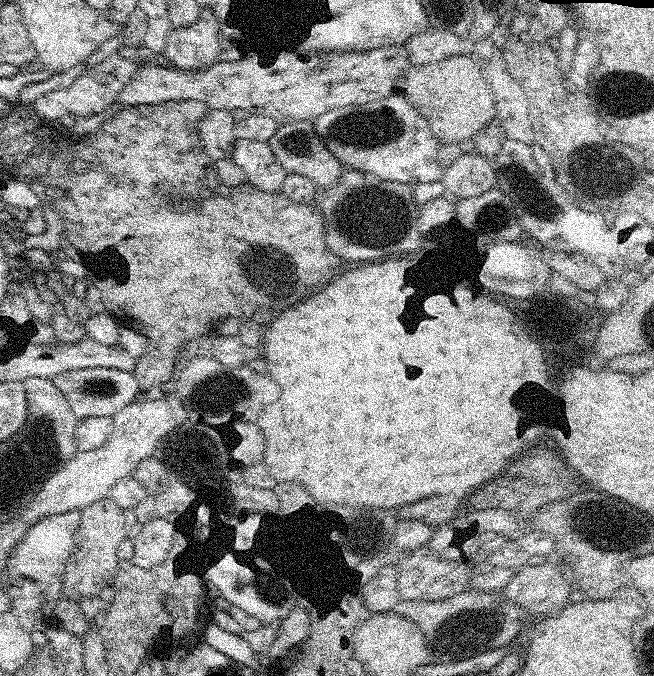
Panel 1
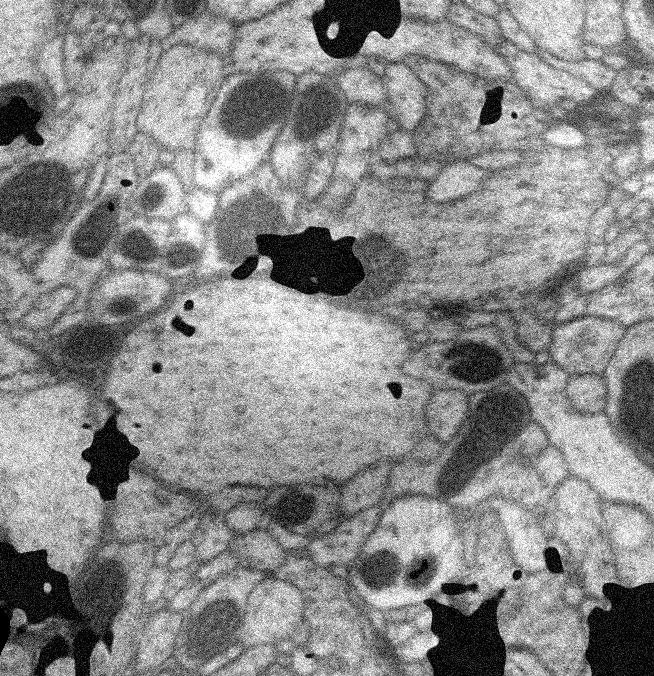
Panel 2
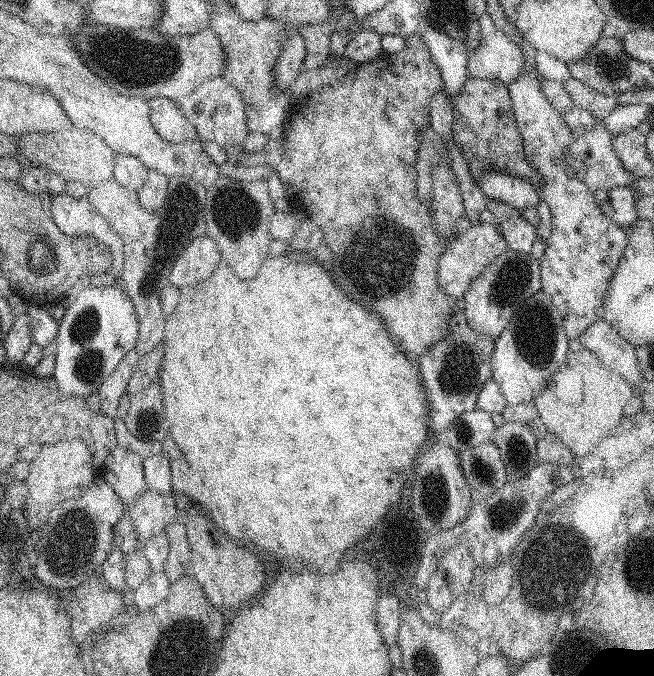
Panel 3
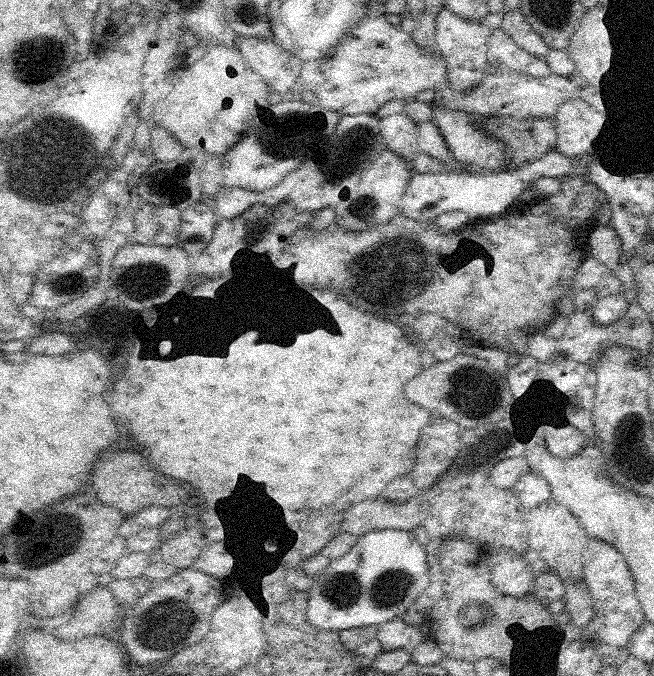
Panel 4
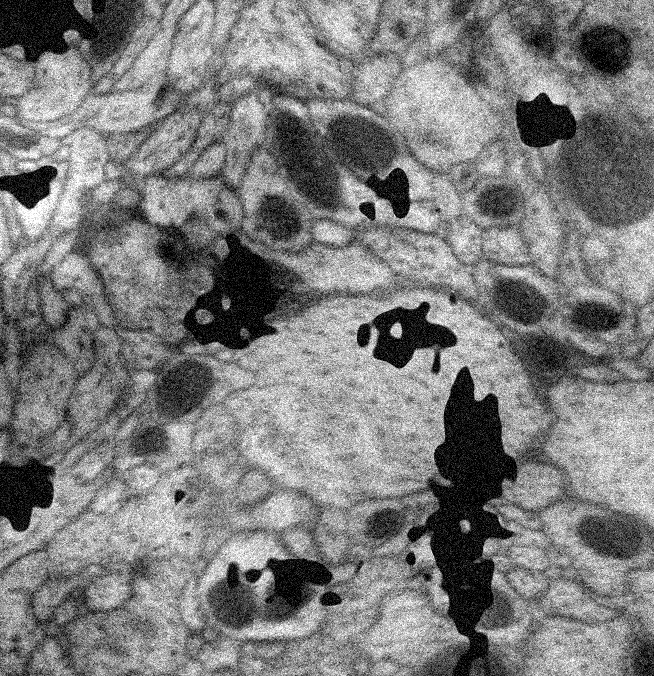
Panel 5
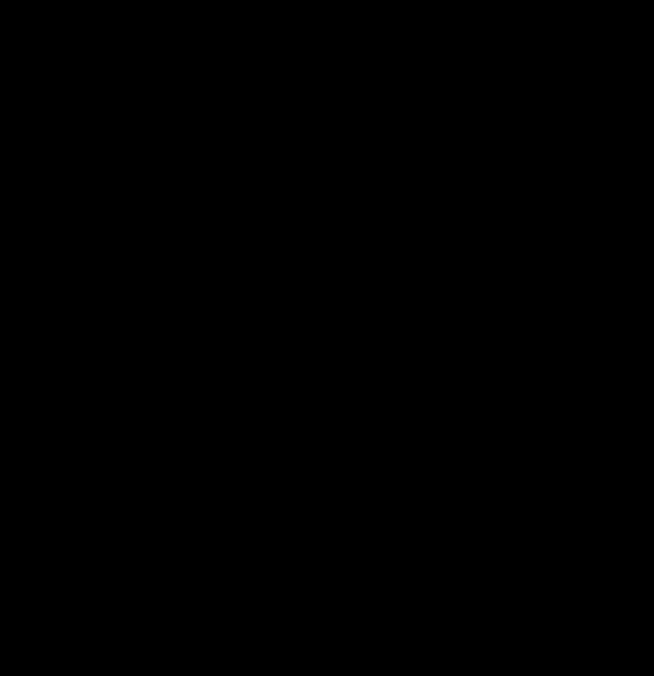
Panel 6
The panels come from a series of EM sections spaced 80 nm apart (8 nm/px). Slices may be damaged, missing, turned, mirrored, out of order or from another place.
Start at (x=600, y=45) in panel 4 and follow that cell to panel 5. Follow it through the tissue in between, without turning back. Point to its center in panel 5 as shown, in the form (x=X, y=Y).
(x=63, y=85)

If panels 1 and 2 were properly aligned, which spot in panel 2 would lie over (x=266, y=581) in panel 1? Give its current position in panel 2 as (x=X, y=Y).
(x=390, y=561)

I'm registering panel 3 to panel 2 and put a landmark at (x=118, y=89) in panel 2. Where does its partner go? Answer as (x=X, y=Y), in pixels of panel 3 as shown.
(x=627, y=459)

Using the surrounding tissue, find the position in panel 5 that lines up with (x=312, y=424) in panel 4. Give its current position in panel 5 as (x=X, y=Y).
(x=367, y=412)

